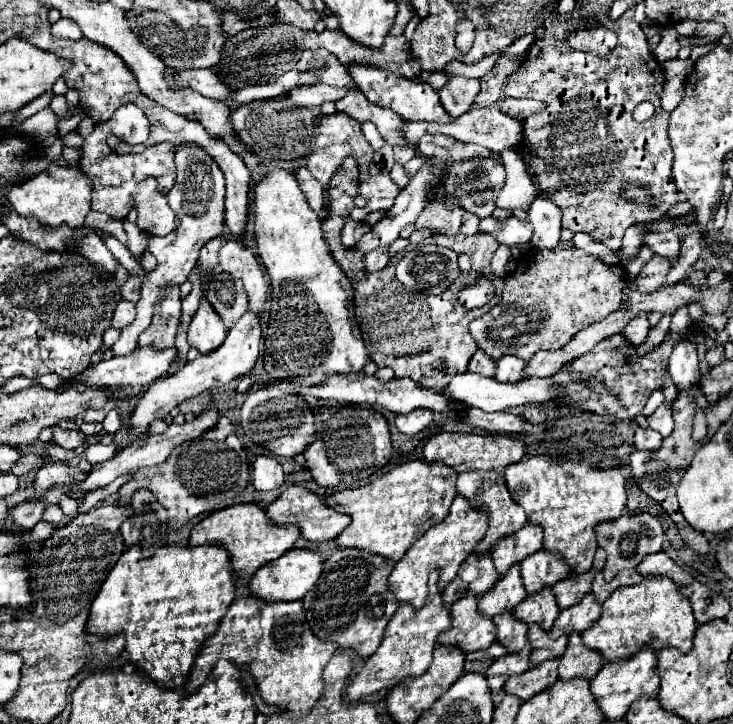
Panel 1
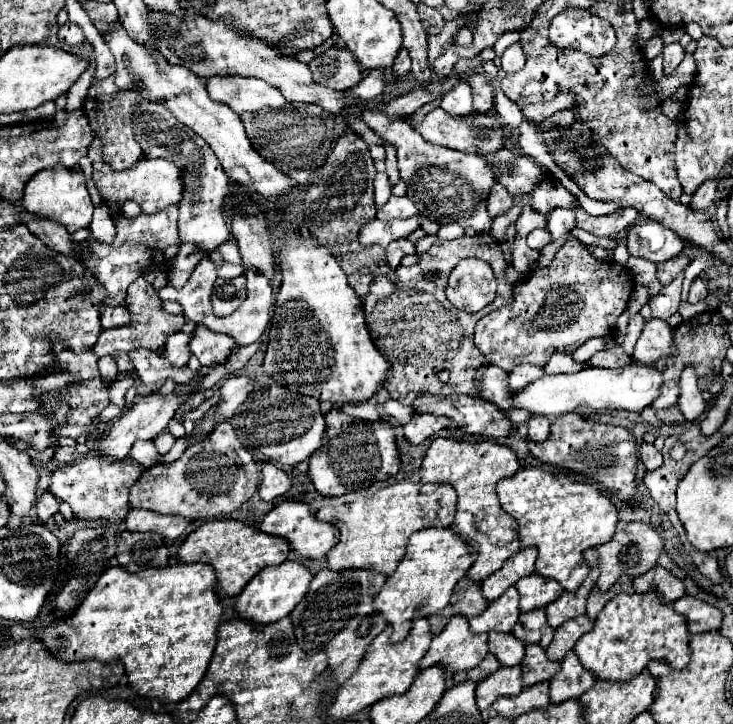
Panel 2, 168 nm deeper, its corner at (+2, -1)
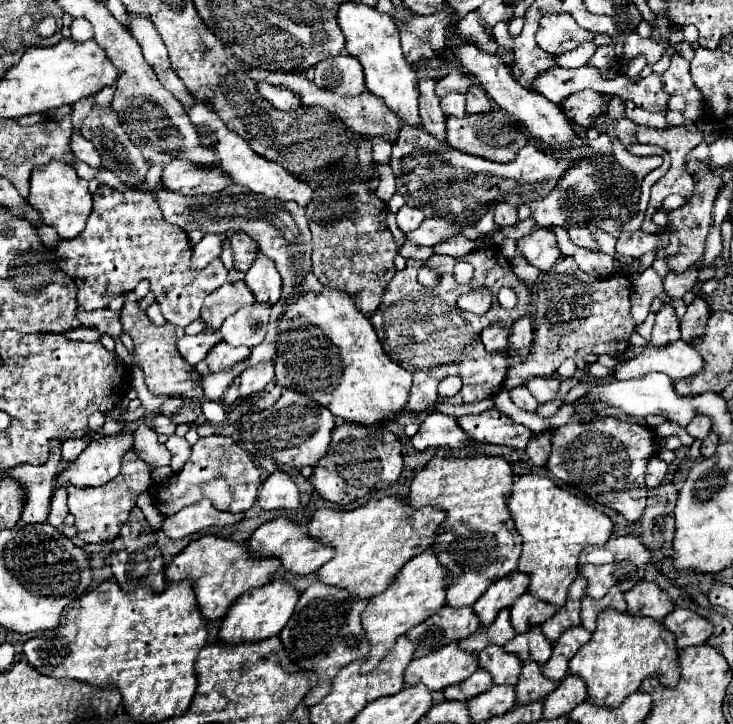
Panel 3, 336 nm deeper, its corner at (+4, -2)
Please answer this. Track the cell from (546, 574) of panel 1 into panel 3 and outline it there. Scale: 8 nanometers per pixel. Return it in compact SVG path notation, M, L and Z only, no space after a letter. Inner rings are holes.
M525 592L523 598L519 598L515 606L511 606L511 624L521 634L535 624L543 624L555 612L557 608L549 602L539 602L539 598L535 598L531 592Z

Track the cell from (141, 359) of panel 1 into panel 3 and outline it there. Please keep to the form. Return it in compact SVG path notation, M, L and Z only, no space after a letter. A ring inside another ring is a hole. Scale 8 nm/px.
M201 332L201 334L195 334L195 336L183 336L177 342L177 350L187 364L195 366L199 360L205 358L209 348L213 344L217 344L219 340L221 340L219 334L209 334L209 332Z

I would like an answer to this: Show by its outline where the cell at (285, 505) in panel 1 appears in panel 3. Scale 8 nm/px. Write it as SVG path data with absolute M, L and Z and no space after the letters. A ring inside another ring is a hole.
M279 516L279 518L273 518L273 520L261 524L253 532L253 536L249 538L249 548L255 556L275 556L275 558L279 558L287 570L291 570L299 576L317 572L335 554L333 546L327 546L325 542L311 538L299 524L291 522L285 516Z

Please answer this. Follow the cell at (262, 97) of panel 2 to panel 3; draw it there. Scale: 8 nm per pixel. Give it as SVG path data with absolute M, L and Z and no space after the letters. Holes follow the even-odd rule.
M259 82L257 92L263 96L263 100L267 100L277 110L295 110L301 106L295 92L289 92L289 90L279 88L279 86L271 86L267 82Z

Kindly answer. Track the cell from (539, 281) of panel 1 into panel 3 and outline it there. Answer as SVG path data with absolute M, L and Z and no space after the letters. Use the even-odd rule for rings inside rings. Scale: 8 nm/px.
M561 256L547 272L547 284L547 318L535 318L533 344L523 360L519 360L521 356L515 356L517 352L509 346L511 326L491 324L481 332L481 342L487 352L503 350L507 356L507 388L525 384L525 380L533 376L555 374L565 358L585 358L587 354L609 354L619 358L629 348L629 336L635 324L629 314L631 280L627 276L613 274L609 278L593 278L579 270L571 256Z

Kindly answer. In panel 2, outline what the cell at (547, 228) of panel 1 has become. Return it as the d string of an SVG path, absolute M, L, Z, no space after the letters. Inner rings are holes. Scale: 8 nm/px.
M557 207L557 209L547 213L547 229L549 229L553 239L559 239L565 233L569 233L575 227L575 223L577 223L577 217L571 209Z

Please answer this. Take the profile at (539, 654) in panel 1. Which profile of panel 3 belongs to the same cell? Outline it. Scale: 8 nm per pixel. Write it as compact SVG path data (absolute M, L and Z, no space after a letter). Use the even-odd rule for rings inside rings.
M523 662L521 676L515 686L515 694L517 694L519 704L529 704L539 698L545 698L555 688L557 688L557 684L543 676L539 662Z

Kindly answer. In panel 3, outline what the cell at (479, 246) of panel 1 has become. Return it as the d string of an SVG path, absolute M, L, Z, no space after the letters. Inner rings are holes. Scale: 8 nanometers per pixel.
M491 244L477 248L461 258L435 254L427 260L427 266L435 268L439 274L445 274L445 276L441 276L441 280L443 280L441 286L437 286L435 290L427 290L427 288L421 288L419 284L409 284L407 282L409 278L397 278L397 276L387 286L387 290L383 294L383 306L375 312L375 316L371 318L371 324L385 348L387 356L413 374L413 386L411 386L409 402L407 402L409 412L423 412L423 410L429 410L433 404L437 404L439 402L437 384L445 376L451 376L451 374L457 374L463 380L463 388L457 396L463 404L477 402L487 396L495 396L501 390L499 384L503 384L503 380L505 380L507 360L503 354L487 352L485 346L479 342L479 332L485 326L489 326L491 322L497 322L501 326L511 326L515 320L519 320L521 316L527 314L527 302L529 302L529 290L513 274L509 260L507 258L503 260L503 258L505 256L501 254L501 250ZM459 260L469 262L475 268L473 282L469 286L459 286L453 280L451 266ZM481 286L487 286L493 296L503 286L513 288L519 296L517 308L503 310L503 308L499 308L497 300L493 300L493 308L483 316L461 312L455 304L457 296L467 292L467 288L481 288Z

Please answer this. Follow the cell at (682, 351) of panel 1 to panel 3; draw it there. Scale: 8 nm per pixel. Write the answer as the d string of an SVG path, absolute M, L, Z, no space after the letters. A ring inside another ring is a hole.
M695 414L695 418L687 424L685 430L687 430L693 438L703 440L703 438L711 432L711 420L709 420L707 416L703 416L703 414Z

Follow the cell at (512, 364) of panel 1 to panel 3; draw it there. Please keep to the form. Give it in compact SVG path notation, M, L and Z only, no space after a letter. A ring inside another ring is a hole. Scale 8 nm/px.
M539 376L539 378L531 378L531 380L527 380L527 384L525 384L527 388L529 388L529 392L539 400L539 402L549 402L549 400L553 400L553 396L555 396L555 392L557 392L557 388L559 388L559 380L557 378L551 378L551 376Z

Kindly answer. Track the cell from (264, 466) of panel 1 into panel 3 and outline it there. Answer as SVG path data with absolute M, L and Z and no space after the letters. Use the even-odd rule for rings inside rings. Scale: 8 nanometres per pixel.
M275 470L273 474L269 474L269 478L259 488L257 502L263 510L277 510L277 508L297 510L299 490L285 472Z

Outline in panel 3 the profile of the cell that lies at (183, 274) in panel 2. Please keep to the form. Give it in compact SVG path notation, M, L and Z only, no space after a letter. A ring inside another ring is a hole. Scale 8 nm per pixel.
M205 234L197 246L193 246L191 256L191 268L203 270L213 258L221 254L221 242L225 240L225 234Z

